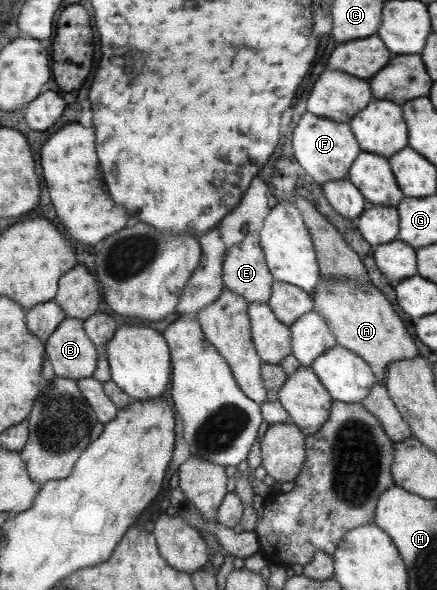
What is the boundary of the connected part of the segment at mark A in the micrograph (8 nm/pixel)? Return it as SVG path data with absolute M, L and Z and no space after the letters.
M350 280L318 281L318 289L312 294L313 309L325 317L330 329L336 335L337 344L359 354L373 368L377 383L387 379L387 369L393 361L417 359L418 347L412 335L406 331L404 321L390 304L382 291L370 284L354 284Z

